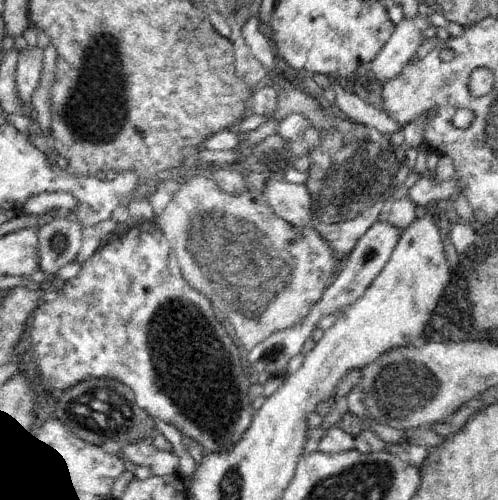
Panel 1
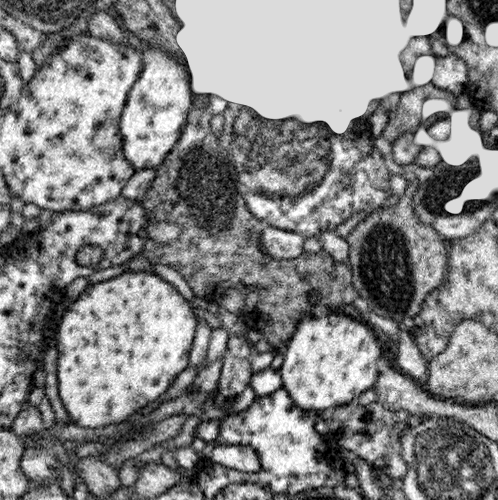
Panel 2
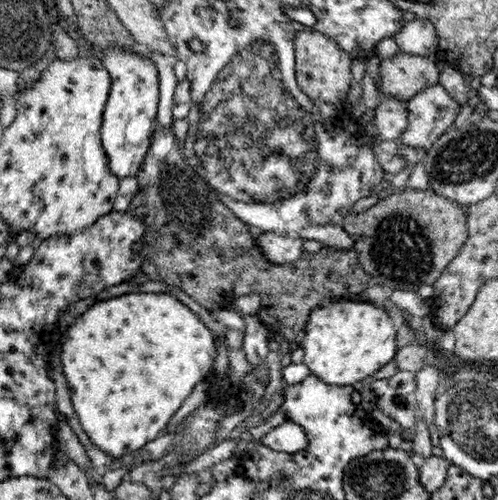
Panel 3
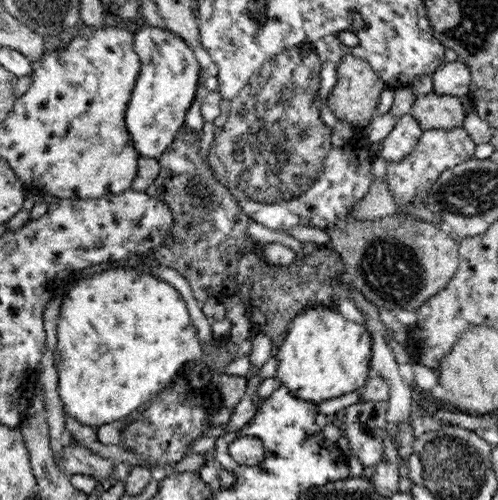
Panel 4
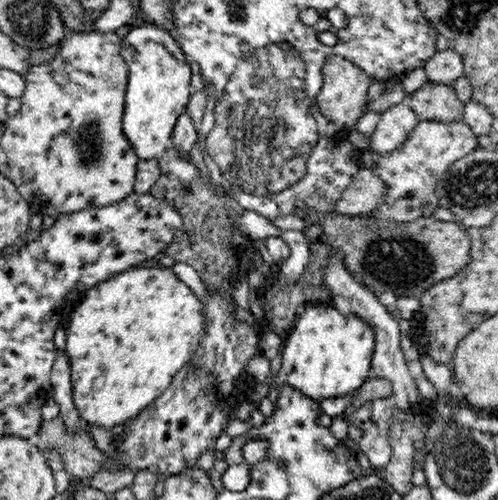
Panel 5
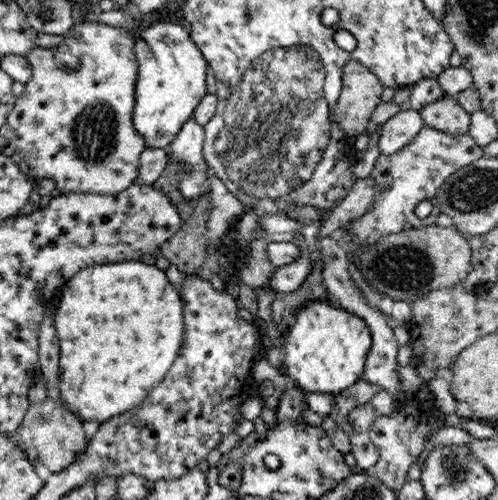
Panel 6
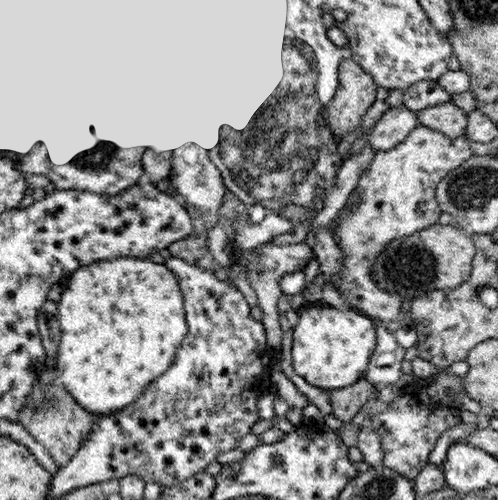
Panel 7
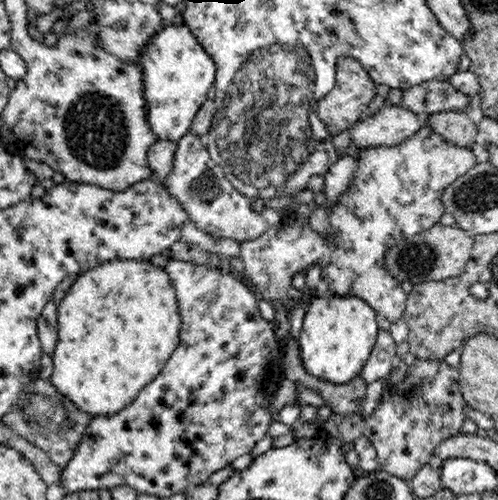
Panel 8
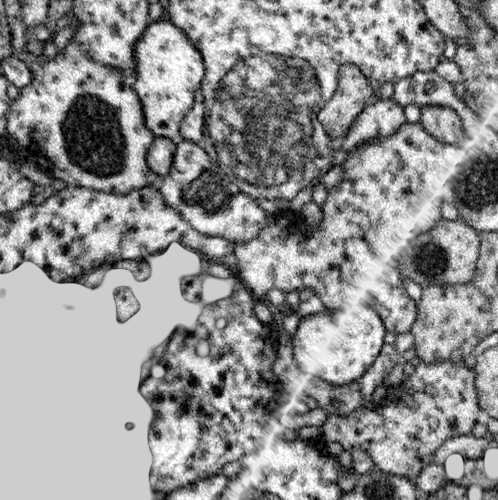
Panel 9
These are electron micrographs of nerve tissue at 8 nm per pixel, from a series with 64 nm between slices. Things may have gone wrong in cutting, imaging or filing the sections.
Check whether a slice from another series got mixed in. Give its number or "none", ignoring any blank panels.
1

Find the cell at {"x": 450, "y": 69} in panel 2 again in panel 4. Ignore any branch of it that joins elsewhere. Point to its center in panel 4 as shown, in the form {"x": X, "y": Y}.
{"x": 452, "y": 78}

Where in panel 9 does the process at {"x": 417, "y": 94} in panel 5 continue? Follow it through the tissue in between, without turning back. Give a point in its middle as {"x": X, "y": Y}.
{"x": 446, "y": 124}

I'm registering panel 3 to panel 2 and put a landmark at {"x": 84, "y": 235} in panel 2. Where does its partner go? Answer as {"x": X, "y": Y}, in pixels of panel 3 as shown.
{"x": 74, "y": 260}

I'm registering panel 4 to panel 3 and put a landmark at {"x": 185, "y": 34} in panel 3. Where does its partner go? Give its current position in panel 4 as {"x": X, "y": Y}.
{"x": 227, "y": 37}

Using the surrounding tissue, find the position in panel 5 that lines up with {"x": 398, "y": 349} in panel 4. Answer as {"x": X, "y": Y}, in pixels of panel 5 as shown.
{"x": 403, "y": 342}

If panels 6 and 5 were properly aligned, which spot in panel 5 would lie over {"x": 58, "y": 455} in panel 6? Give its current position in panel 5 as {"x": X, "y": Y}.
{"x": 73, "y": 458}

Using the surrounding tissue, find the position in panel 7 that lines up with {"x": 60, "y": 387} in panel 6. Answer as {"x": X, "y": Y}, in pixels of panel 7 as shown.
{"x": 65, "y": 381}

